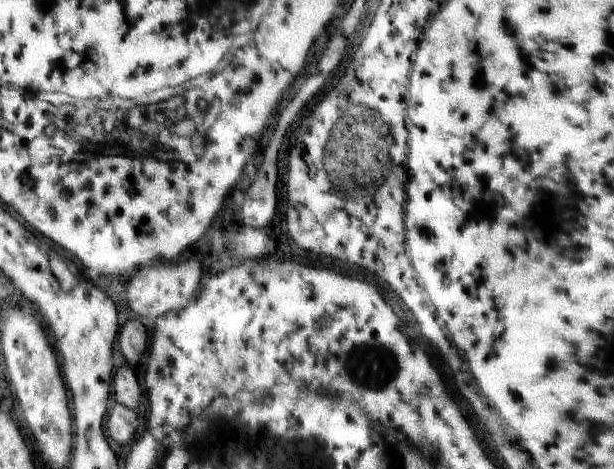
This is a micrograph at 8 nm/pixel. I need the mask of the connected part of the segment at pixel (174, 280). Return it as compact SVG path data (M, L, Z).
M180 262L180 264L168 264L168 266L160 266L160 268L152 268L144 274L136 274L128 288L126 288L126 298L128 298L128 306L144 316L160 316L166 312L174 312L174 310L182 310L190 304L190 300L196 296L198 284L200 284L200 264L198 262Z

